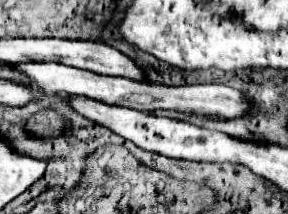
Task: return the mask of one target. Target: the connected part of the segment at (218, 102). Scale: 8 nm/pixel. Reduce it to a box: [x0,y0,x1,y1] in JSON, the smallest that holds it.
[18,62,248,118]

